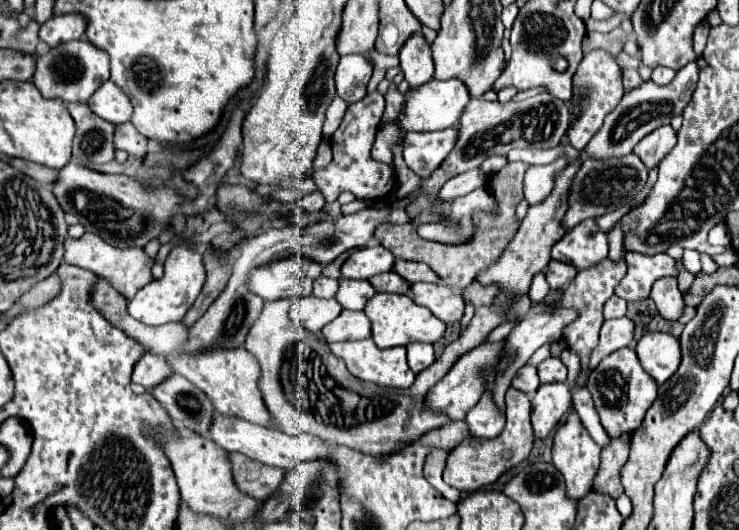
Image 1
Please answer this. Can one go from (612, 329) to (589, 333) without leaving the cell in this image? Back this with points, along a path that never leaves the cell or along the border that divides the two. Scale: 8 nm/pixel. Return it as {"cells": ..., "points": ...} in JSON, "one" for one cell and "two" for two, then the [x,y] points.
{"cells":"two","points":[[589,374],[586,371],[589,356],[598,344],[600,329],[604,319]]}

